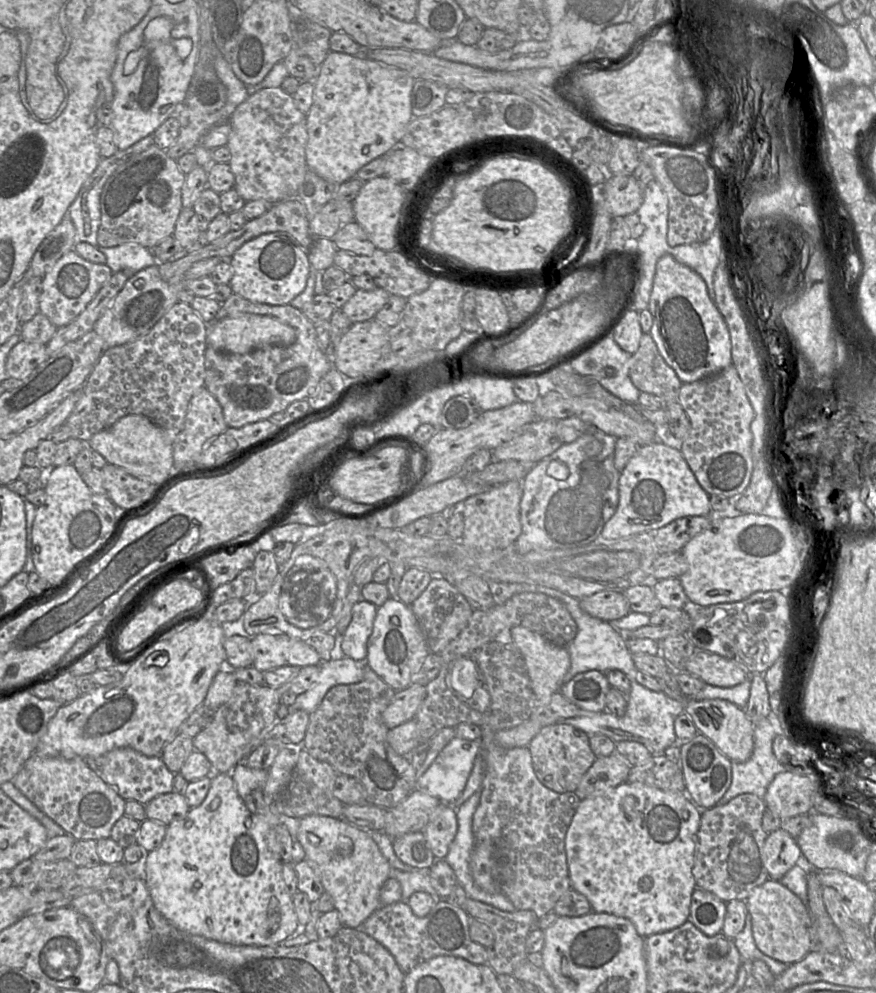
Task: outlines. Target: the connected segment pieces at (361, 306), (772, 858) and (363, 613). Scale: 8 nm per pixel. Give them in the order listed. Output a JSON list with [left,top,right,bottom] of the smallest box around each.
[[342,287,390,323],[763,828,817,881],[341,600,377,661]]

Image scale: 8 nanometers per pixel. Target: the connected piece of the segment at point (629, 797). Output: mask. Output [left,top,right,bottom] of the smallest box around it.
[565,782,702,938]

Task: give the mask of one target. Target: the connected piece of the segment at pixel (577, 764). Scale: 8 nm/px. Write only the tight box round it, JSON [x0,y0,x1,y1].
[527,723,597,793]

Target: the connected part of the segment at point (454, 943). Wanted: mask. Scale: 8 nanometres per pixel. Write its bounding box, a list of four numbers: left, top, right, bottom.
[357,899,489,973]

